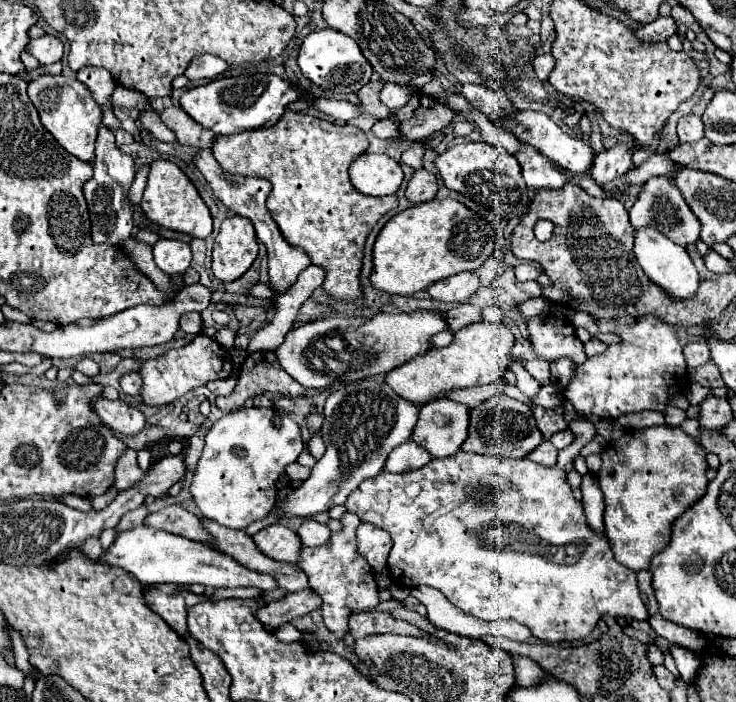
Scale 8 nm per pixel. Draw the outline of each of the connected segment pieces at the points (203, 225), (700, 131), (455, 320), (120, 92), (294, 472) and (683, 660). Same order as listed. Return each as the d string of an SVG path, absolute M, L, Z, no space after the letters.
M158 160L150 166L150 174L148 174L148 182L146 182L146 190L140 206L144 214L162 228L184 232L192 238L208 238L212 234L212 216L204 200L200 198L194 184L174 162Z
M686 114L678 120L678 138L682 142L696 142L704 138L704 124L698 114Z
M460 304L458 308L452 308L446 312L448 324L452 332L458 332L470 324L476 324L482 320L482 308L472 306L472 304Z
M116 86L116 90L112 92L110 96L110 102L112 102L112 108L132 108L132 110L138 110L138 112L148 112L152 109L150 102L148 102L148 96L144 96L142 92L138 90L128 90L124 86Z
M294 462L294 464L290 464L286 468L286 474L290 476L290 480L306 480L310 476L310 472L312 470L308 466L300 466L298 462Z
M674 646L670 653L675 661L676 667L688 685L692 685L699 669L700 661L696 655L685 647Z

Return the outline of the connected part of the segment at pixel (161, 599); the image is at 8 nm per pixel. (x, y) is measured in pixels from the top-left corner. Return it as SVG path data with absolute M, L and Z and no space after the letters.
M162 584L162 586L152 586L144 592L144 600L150 608L154 608L166 622L168 626L182 638L188 638L186 630L186 606L182 594L176 590L176 586Z

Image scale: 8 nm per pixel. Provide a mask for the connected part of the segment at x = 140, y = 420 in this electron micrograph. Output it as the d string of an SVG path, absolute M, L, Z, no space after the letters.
M96 398L94 400L96 412L100 414L102 422L124 436L136 436L146 428L146 418L138 408L132 408L124 404L122 400L106 400L106 398Z

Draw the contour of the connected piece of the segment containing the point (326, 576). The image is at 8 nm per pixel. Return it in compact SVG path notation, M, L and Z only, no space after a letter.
M346 514L340 522L344 524L344 530L332 534L330 544L324 544L322 548L302 548L302 560L298 562L298 566L306 572L306 576L310 576L310 588L322 598L320 608L324 614L326 628L336 632L338 638L344 638L349 632L348 616L352 612L366 612L378 606L378 586L372 568L356 552L354 534L360 524L360 518Z

